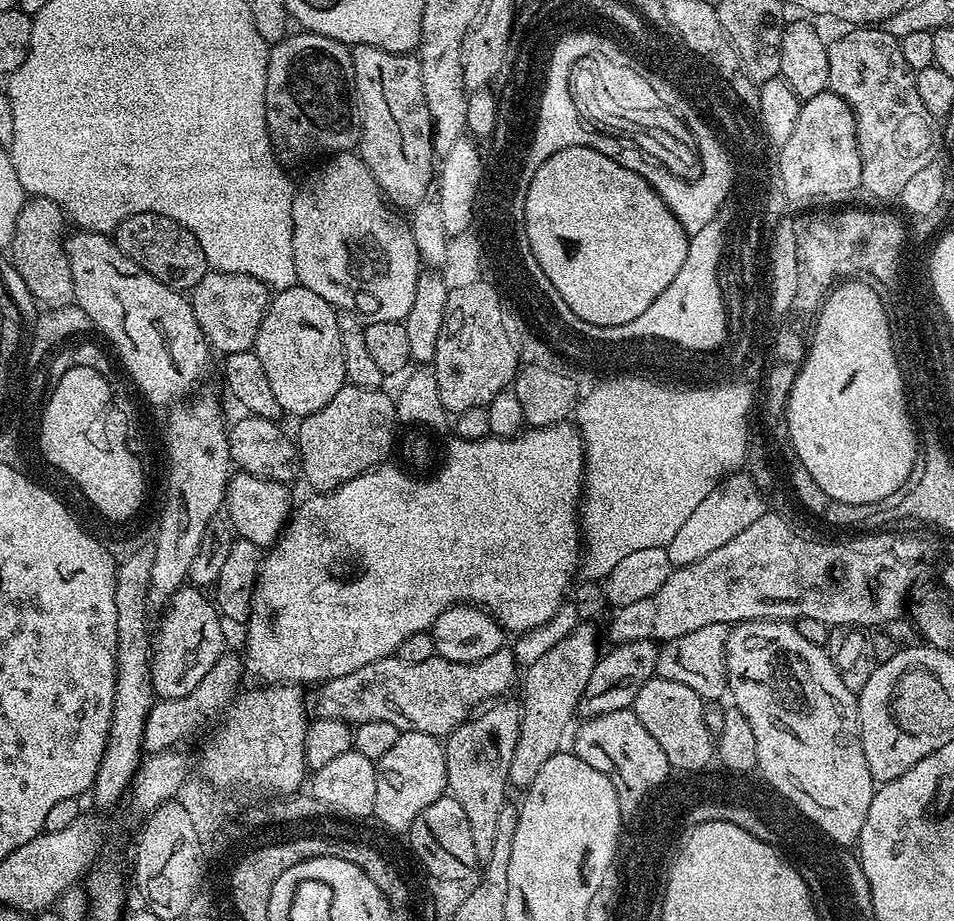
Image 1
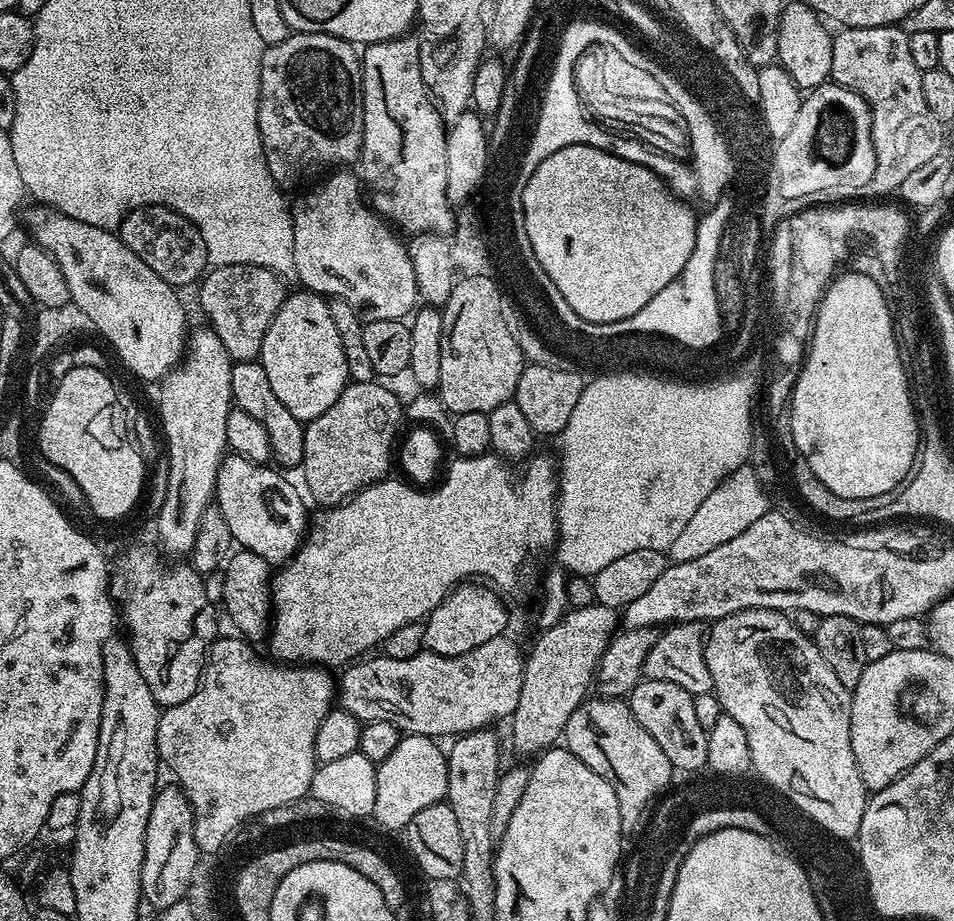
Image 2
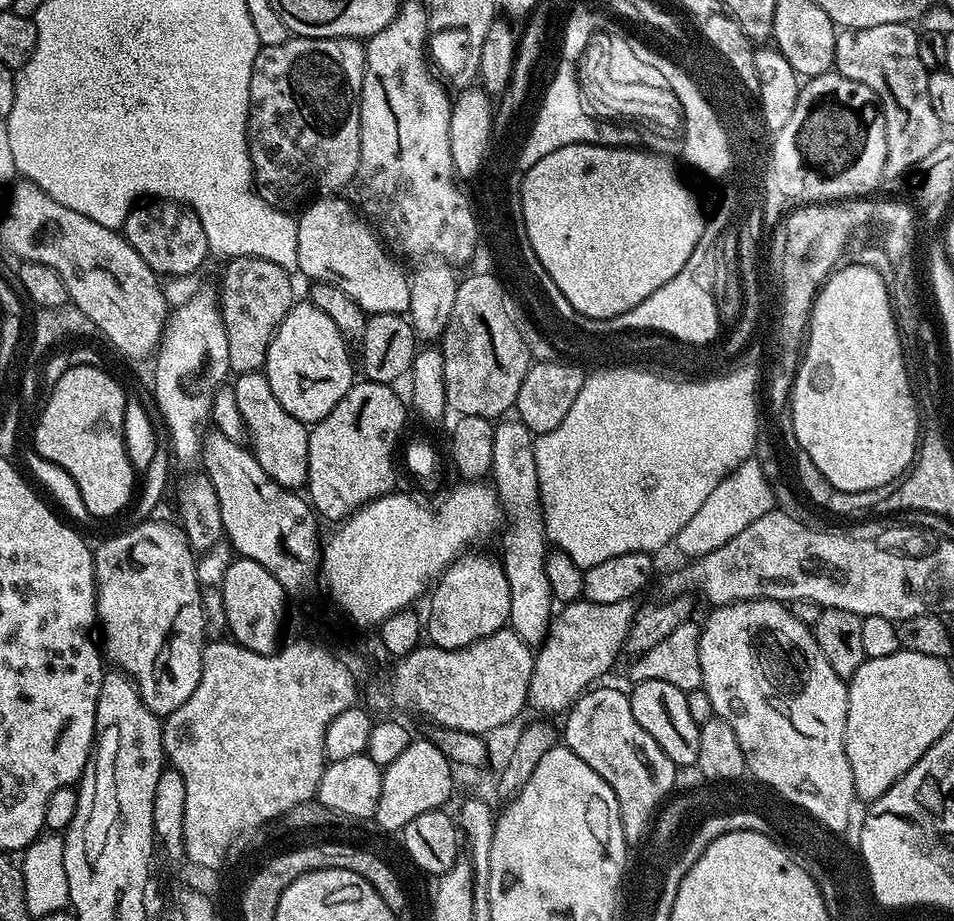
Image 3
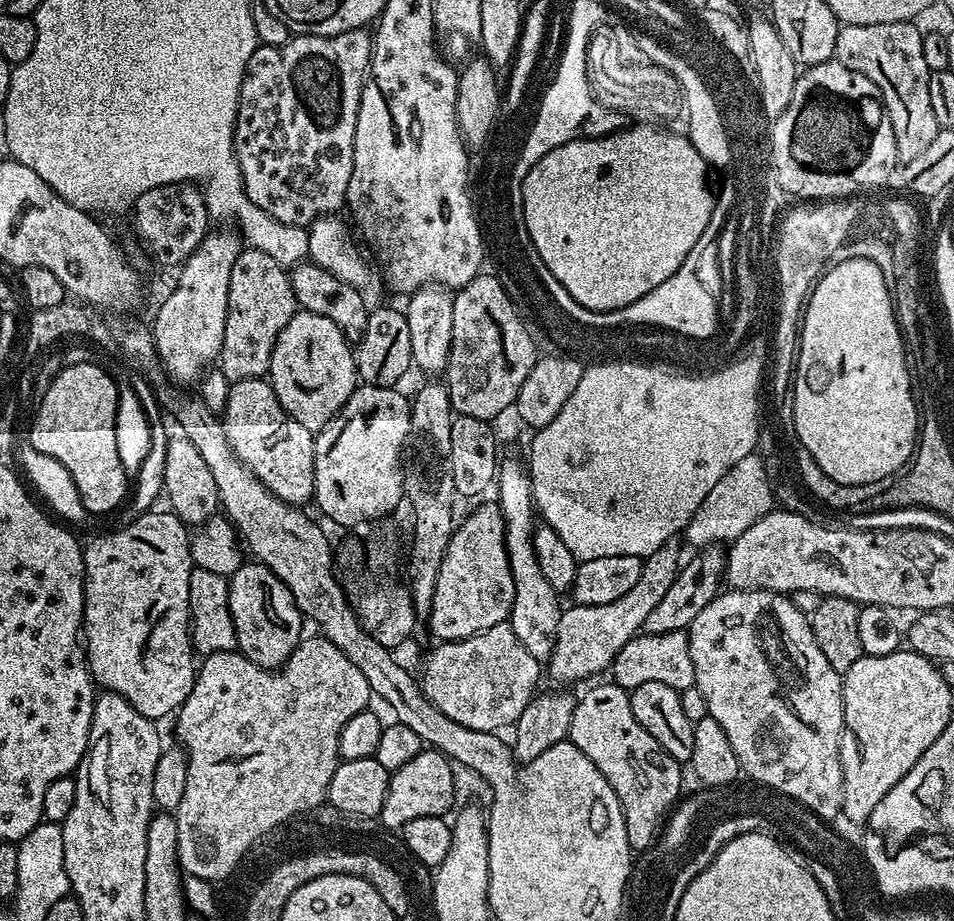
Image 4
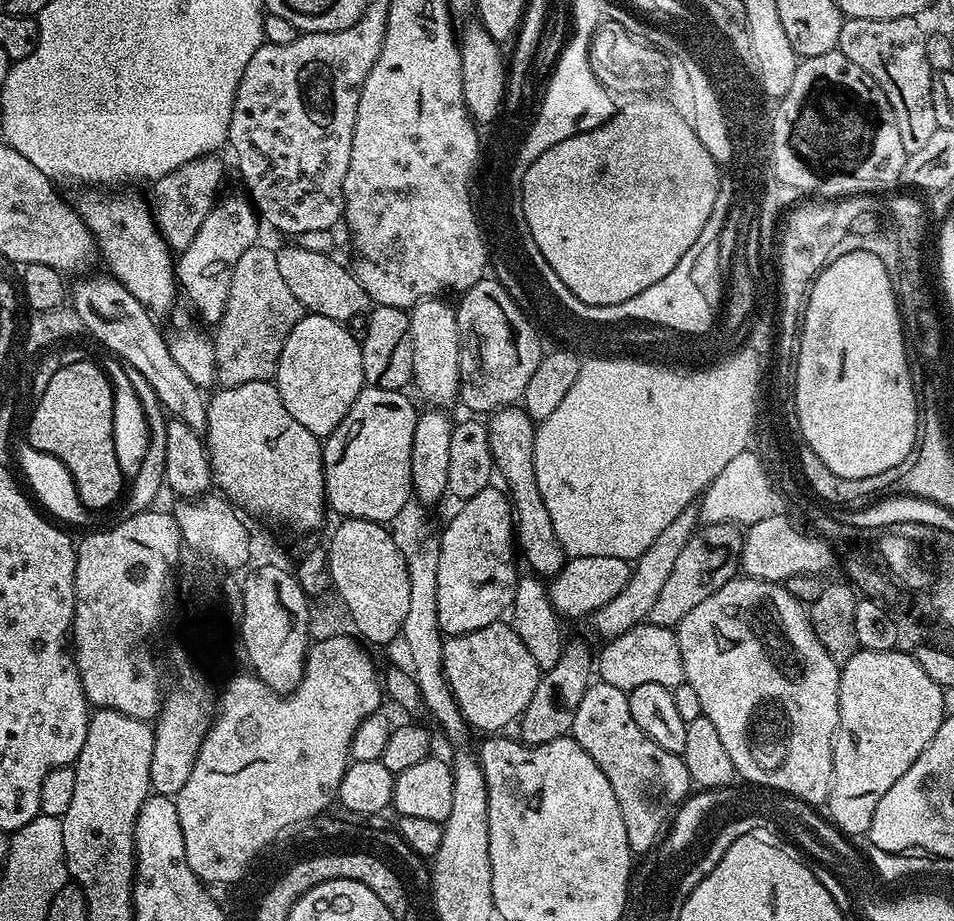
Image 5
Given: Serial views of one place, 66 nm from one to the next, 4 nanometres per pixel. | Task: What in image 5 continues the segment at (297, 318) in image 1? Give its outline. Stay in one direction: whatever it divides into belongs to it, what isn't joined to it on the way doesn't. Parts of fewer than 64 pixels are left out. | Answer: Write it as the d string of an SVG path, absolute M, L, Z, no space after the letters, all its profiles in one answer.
M301 315L278 358L274 383L282 402L295 421L319 438L330 435L334 426L346 418L346 410L354 406L354 398L366 386L360 340L344 328L341 321L325 316Z

